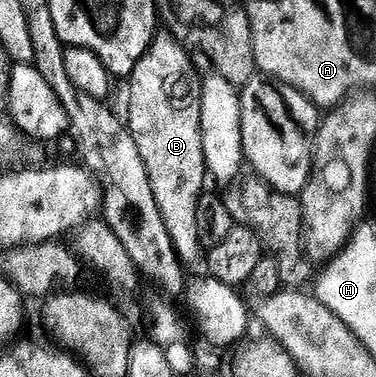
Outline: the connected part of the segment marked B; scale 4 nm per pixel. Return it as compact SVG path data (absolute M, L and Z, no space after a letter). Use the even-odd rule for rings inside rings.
M160 31L157 33L156 38L152 41L147 42L144 54L136 61L136 66L132 69L132 74L128 77L128 102L125 103L124 109L128 112L126 116L126 126L130 135L134 137L134 142L138 145L138 149L142 155L142 162L146 165L146 171L149 173L150 187L154 191L154 199L157 200L158 209L162 213L162 217L166 223L166 230L169 232L170 239L173 241L173 247L176 249L176 260L182 266L183 272L188 272L193 279L203 279L209 276L208 272L208 254L203 243L199 241L198 226L197 226L197 211L199 199L206 192L206 186L204 186L204 177L209 176L208 164L204 158L204 136L200 130L200 103L202 100L201 90L198 88L198 81L196 85L196 69L192 66L194 62L193 54L189 53L183 45L179 45L167 31Z

